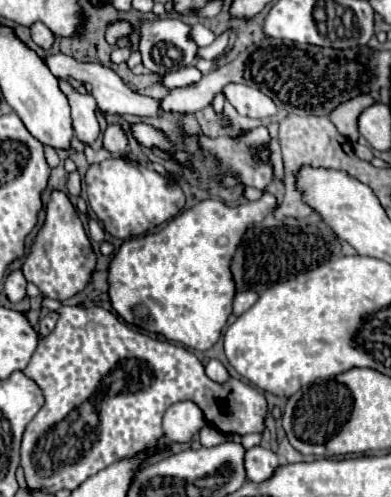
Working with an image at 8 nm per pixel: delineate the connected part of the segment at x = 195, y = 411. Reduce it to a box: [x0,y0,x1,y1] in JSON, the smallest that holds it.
[163,403,207,443]

